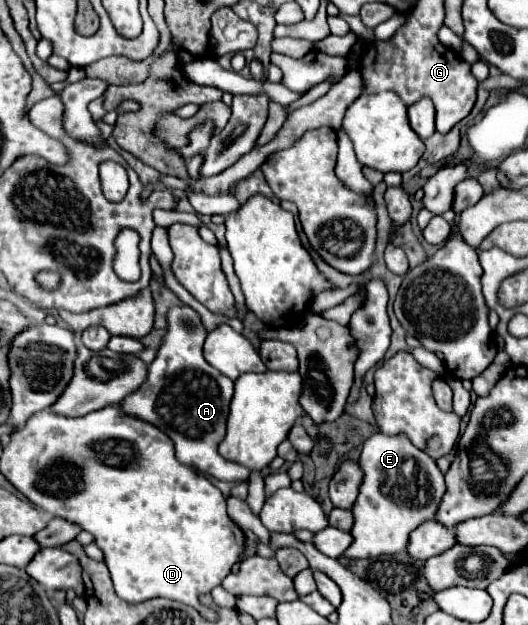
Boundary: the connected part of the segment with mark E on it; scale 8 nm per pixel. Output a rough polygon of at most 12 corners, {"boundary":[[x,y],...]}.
{"boundary":[[405,435],[363,443],[343,557],[405,551],[445,493]]}

